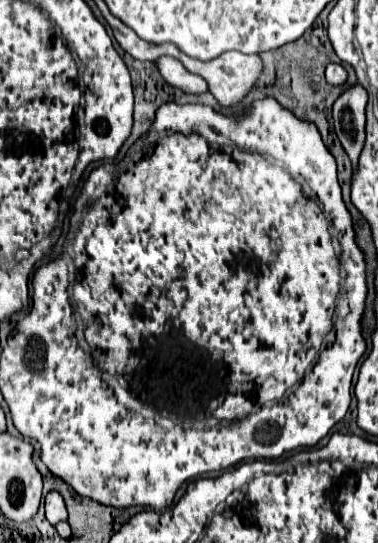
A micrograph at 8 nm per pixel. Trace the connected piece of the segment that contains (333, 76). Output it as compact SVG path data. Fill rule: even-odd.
M328 64L328 68L326 68L326 80L332 86L342 86L346 82L346 78L348 78L348 74L346 74L346 70L340 64Z

